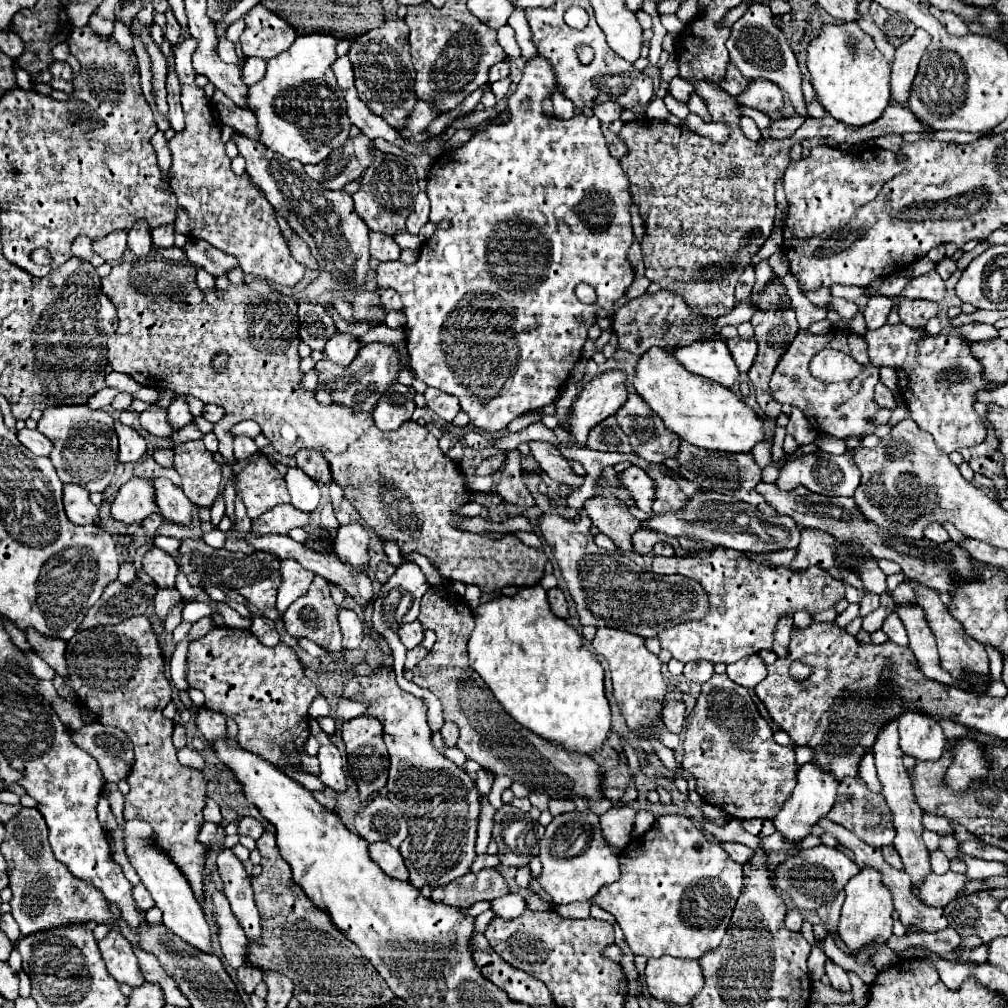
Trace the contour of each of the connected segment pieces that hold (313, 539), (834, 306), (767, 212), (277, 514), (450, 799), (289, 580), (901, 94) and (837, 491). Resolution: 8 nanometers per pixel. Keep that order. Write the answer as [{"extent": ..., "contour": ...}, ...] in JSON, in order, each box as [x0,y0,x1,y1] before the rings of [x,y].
[{"extent":[304,527,336,553],"contour":[[[316,527],[316,529],[308,531],[308,539],[306,539],[304,547],[308,547],[310,551],[316,551],[316,553],[336,553],[334,551],[334,537],[336,537],[336,531]]]},{"extent":[828,297,858,321],"contour":[[[836,297],[830,299],[828,309],[830,309],[830,311],[838,311],[840,317],[842,317],[844,321],[852,319],[852,317],[858,313],[858,307],[856,307],[854,301],[848,301],[848,299],[836,299]]]},{"extent":[620,83,932,318],"contour":[[[694,83],[696,93],[708,103],[712,121],[722,121],[730,127],[728,143],[714,143],[688,127],[676,127],[656,119],[636,119],[624,123],[620,139],[626,141],[630,153],[620,161],[630,179],[634,203],[646,215],[646,239],[642,255],[646,277],[662,289],[674,291],[690,303],[692,313],[717,318],[728,314],[734,301],[734,287],[742,271],[768,239],[774,225],[774,183],[790,165],[788,151],[794,143],[824,135],[836,137],[840,143],[856,145],[888,133],[932,133],[908,107],[890,105],[886,115],[870,127],[850,127],[836,121],[832,115],[822,119],[806,119],[794,137],[784,141],[754,143],[740,131],[740,103],[712,83]]]},{"extent":[250,505,310,537],"contour":[[[278,505],[278,507],[266,511],[264,515],[260,515],[258,519],[254,519],[250,533],[256,537],[288,535],[290,529],[308,527],[308,523],[310,523],[310,515],[302,515],[302,511],[296,511],[296,507],[292,507],[292,505]]]},{"extent":[346,667,480,889],"contour":[[[382,667],[380,673],[374,673],[372,677],[354,677],[346,685],[346,695],[350,699],[358,701],[370,701],[368,715],[374,715],[384,725],[384,741],[390,753],[390,775],[388,775],[388,799],[402,811],[402,815],[408,819],[410,835],[400,845],[400,853],[406,861],[406,867],[410,871],[410,883],[416,889],[428,887],[440,887],[450,883],[452,879],[458,879],[466,875],[476,859],[476,827],[478,827],[478,811],[480,811],[480,795],[474,787],[472,779],[464,769],[458,769],[450,759],[446,759],[430,741],[430,727],[426,723],[426,705],[424,701],[416,699],[414,695],[402,691],[396,683],[394,671]]]},{"extent":[278,559,316,611],"contour":[[[284,559],[282,561],[282,585],[278,589],[278,611],[286,611],[288,605],[292,605],[298,597],[302,597],[308,591],[308,585],[316,573],[304,569],[296,559]]]},{"extent":[892,29,930,105],"contour":[[[916,29],[914,37],[896,49],[892,61],[892,97],[896,103],[904,105],[910,99],[912,81],[918,71],[918,63],[922,53],[930,43],[930,35],[922,29]]]},{"extent":[776,451,860,497],"contour":[[[816,451],[812,455],[804,455],[804,457],[798,457],[794,461],[788,461],[780,469],[780,477],[778,477],[776,485],[782,491],[792,491],[794,487],[804,485],[808,491],[820,493],[820,495],[826,495],[826,497],[836,497],[836,495],[852,497],[856,487],[860,485],[860,469],[854,463],[854,455],[852,453],[830,455],[830,453],[824,453],[824,451]]]}]

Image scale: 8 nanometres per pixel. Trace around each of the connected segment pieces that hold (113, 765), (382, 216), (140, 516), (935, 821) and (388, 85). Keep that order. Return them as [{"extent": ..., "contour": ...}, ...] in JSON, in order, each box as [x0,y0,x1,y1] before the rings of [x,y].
[{"extent":[72,723,134,781],"contour":[[[90,723],[72,733],[72,741],[98,761],[106,781],[122,781],[134,765],[134,751],[128,735],[102,723]]]},{"extent":[352,153,420,235],"contour":[[[378,153],[376,161],[368,167],[368,171],[364,171],[360,183],[362,183],[360,191],[354,193],[352,197],[354,197],[356,213],[368,225],[368,229],[380,231],[386,235],[396,235],[398,231],[402,231],[406,217],[414,207],[416,193],[420,191],[414,167],[402,157],[396,157],[390,153]]]},{"extent":[110,477,156,525],"contour":[[[132,477],[126,485],[120,487],[118,495],[114,497],[110,505],[110,515],[124,525],[134,525],[142,523],[150,513],[154,513],[154,509],[156,503],[152,479]]]},{"extent":[924,813,954,837],"contour":[[[924,813],[924,827],[930,831],[936,831],[938,835],[946,837],[946,835],[954,835],[950,823],[944,817],[938,817],[934,813]]]},{"extent":[348,19,416,129],"contour":[[[388,19],[382,27],[352,39],[352,47],[348,51],[350,63],[354,67],[358,95],[374,95],[374,99],[368,101],[368,109],[396,129],[404,127],[406,115],[416,105],[414,67],[410,61],[410,45],[406,35],[408,27],[404,19]]]}]

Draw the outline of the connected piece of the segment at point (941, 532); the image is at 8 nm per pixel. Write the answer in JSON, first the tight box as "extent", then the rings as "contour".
{"extent":[924,523,950,543],"contour":[[[930,523],[926,529],[924,529],[924,537],[928,537],[930,541],[934,543],[946,543],[950,537],[946,533],[946,529],[940,525],[940,523]]]}

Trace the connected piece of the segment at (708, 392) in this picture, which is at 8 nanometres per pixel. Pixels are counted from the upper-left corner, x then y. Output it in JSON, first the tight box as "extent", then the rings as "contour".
{"extent":[632,347,764,453],"contour":[[[650,347],[640,357],[632,385],[668,429],[700,449],[748,453],[758,441],[764,439],[762,419],[758,419],[744,401],[740,401],[730,389],[710,379],[690,375],[690,371],[686,371],[662,347]]]}

